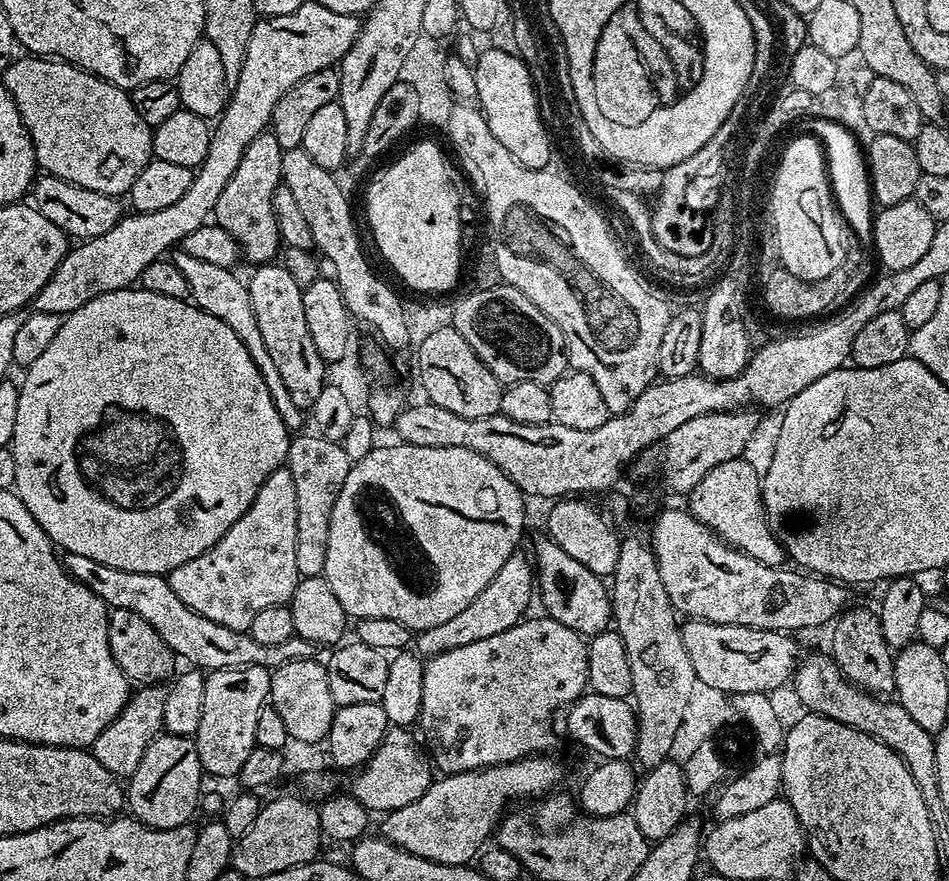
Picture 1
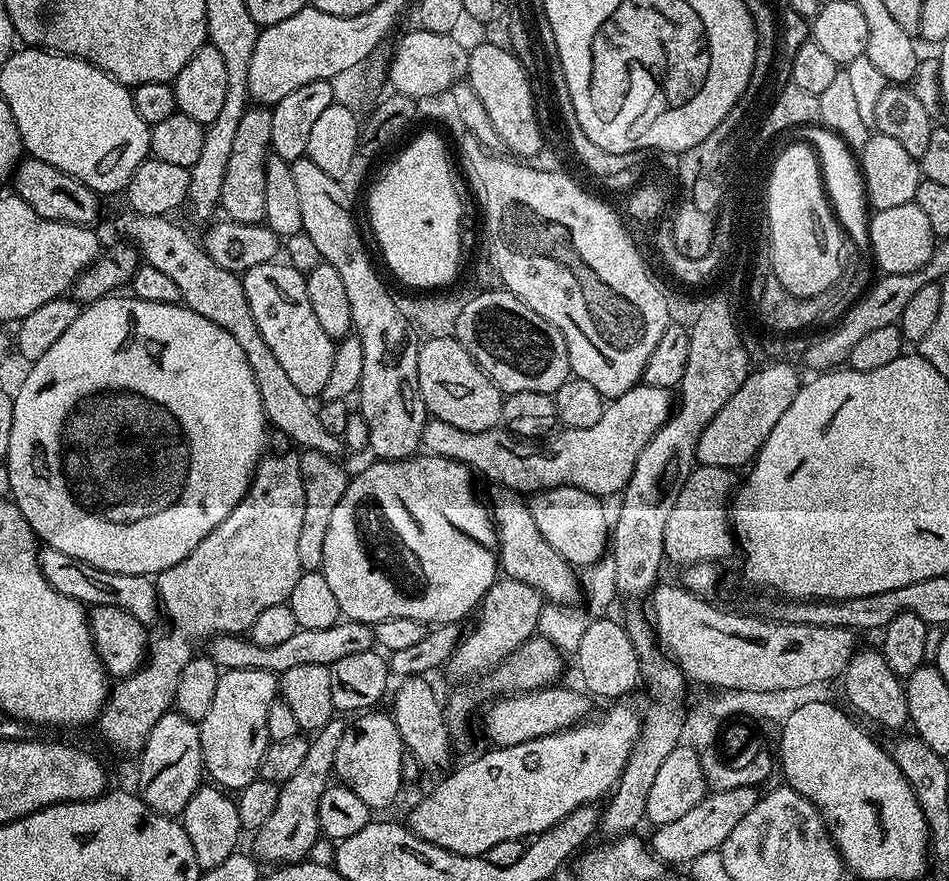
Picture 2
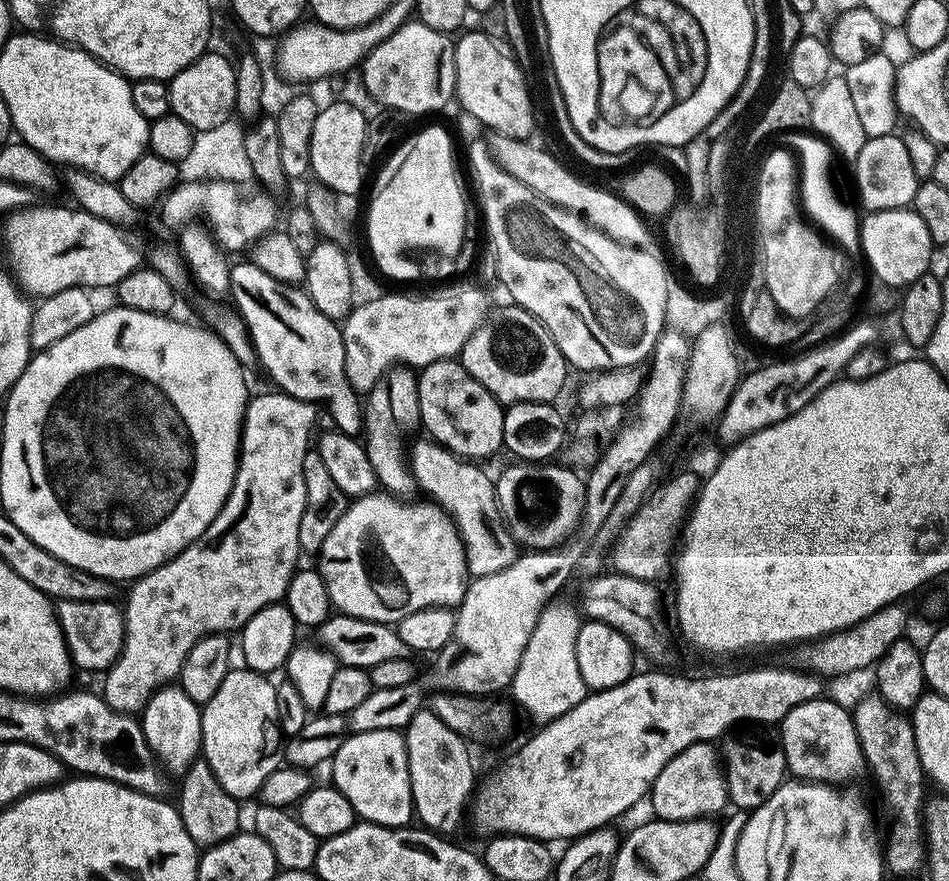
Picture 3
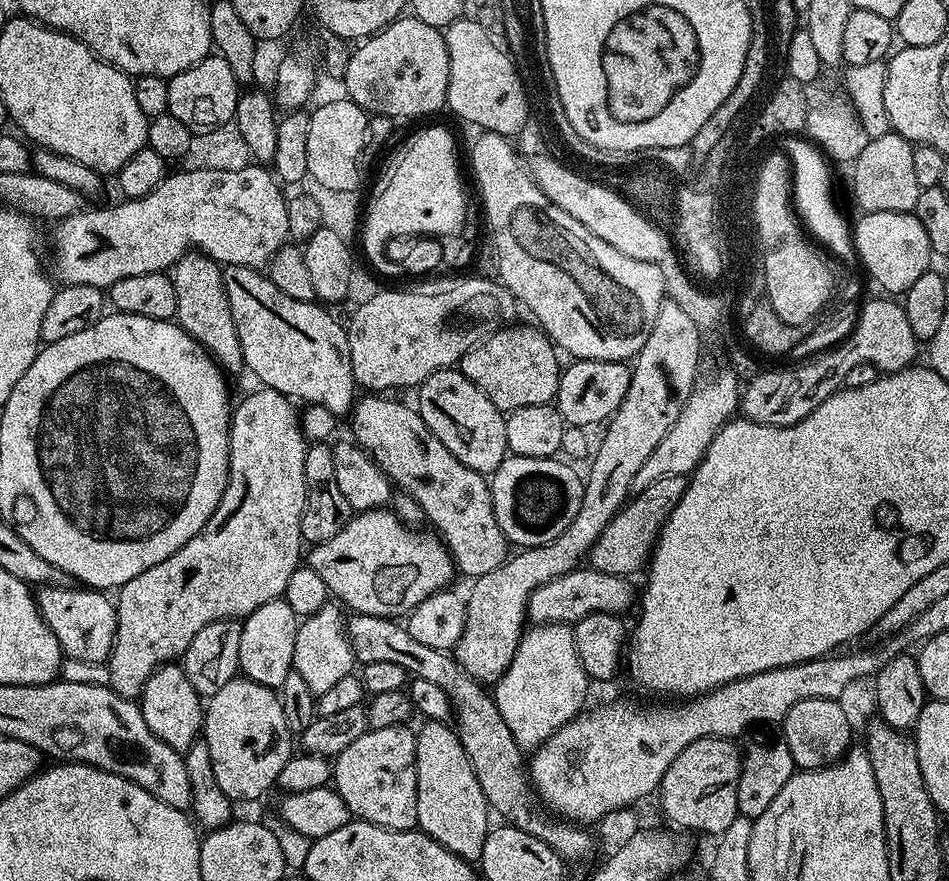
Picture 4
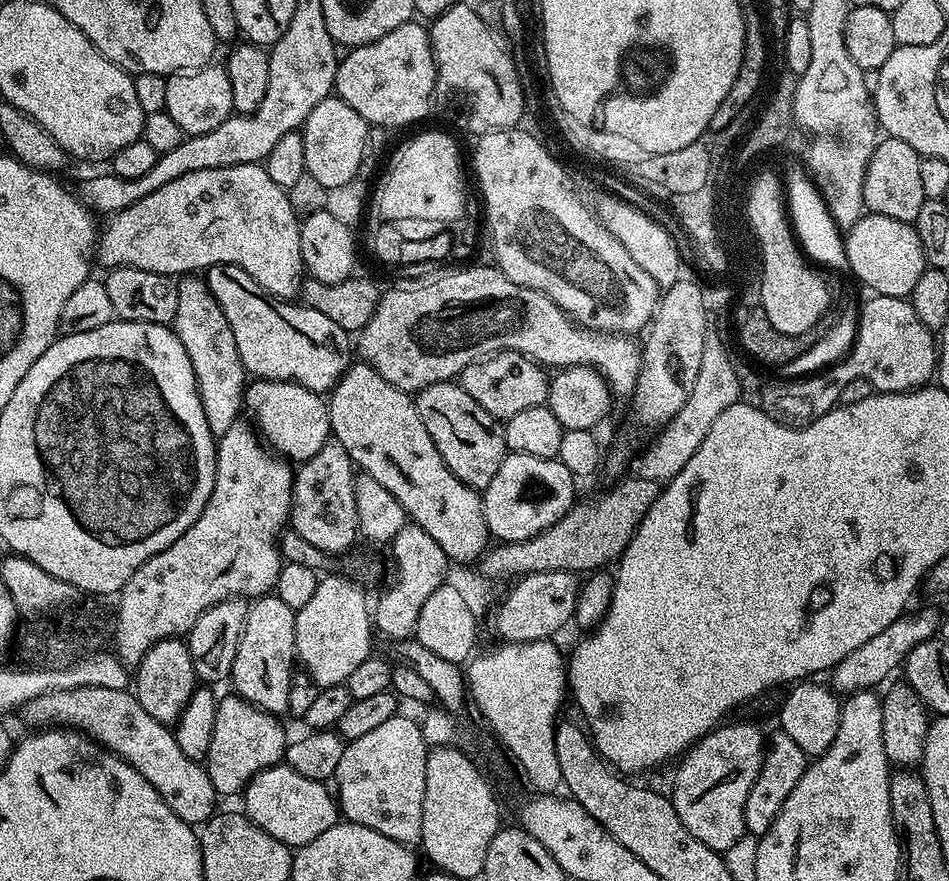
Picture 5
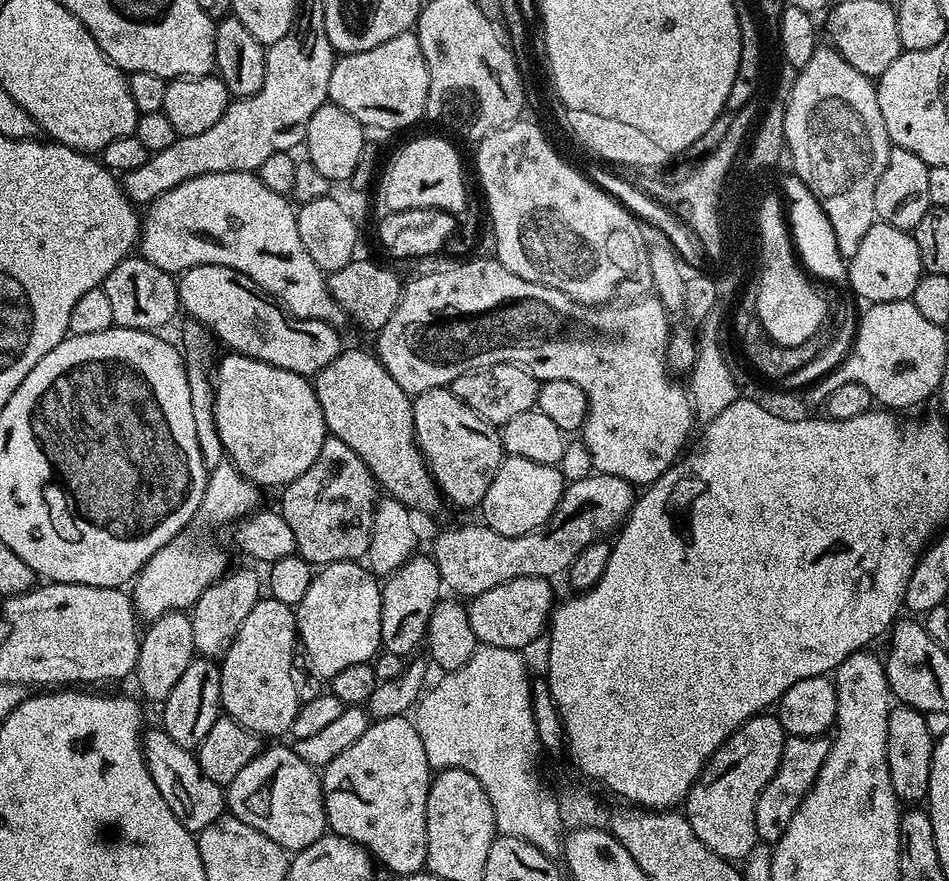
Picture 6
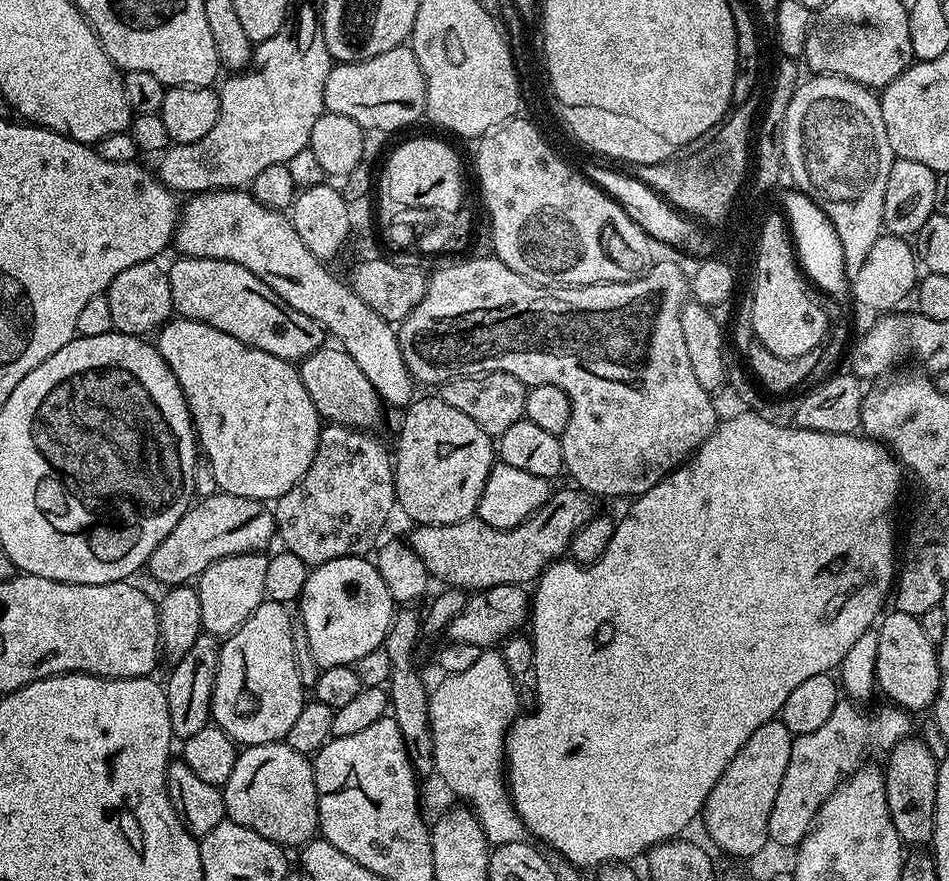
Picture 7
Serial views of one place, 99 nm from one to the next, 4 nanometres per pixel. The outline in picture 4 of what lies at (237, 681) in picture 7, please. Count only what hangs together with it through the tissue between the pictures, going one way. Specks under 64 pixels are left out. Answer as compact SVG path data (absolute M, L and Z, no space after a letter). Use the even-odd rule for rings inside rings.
M283 598L266 602L266 606L258 606L258 610L243 617L240 625L242 642L238 642L240 672L247 679L262 686L273 690L280 689L282 682L286 682L286 674L294 671L292 659L297 627L298 618Z

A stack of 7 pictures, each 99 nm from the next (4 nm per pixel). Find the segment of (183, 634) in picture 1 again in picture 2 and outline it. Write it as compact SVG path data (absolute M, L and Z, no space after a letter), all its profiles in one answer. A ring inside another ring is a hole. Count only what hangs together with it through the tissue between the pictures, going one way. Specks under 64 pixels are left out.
M47 546L39 549L38 559L40 562L40 570L46 578L46 582L50 582L50 586L54 586L54 590L58 590L58 594L66 594L66 598L74 598L85 606L95 606L97 604L101 604L102 606L118 606L118 610L126 610L126 614L134 614L134 618L138 618L138 622L142 622L145 626L152 626L152 623L155 622L156 612L158 616L158 609L160 608L160 598L152 576L139 576L138 574L118 574L117 572L111 572L110 570L98 570L98 566L90 566L90 562L82 562L78 558L70 558L70 554L62 554L62 550L54 550L53 548ZM344 618L326 630L299 629L294 634L290 634L286 642L278 646L258 646L244 634L221 634L211 637L207 644L206 654L221 670L253 668L279 674L294 666L306 666L307 664L327 666L338 662L338 658L346 658L346 654L367 652L373 647L374 632L369 625L362 624L358 620Z

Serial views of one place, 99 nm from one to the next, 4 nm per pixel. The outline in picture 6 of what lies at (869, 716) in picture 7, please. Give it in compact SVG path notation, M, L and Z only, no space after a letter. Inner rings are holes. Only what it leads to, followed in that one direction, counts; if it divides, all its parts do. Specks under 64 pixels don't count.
M788 736L785 739L778 770L774 770L774 778L766 782L754 806L757 841L772 846L778 838L782 838L790 818L794 818L794 810L798 810L802 798L806 798L812 789L818 778L818 770L822 770L822 762L826 762L828 745L829 741L824 736Z

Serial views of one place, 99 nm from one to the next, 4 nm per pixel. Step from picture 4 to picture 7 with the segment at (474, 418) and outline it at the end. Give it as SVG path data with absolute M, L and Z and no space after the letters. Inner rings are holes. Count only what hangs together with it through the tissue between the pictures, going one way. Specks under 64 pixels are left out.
M439 395L424 396L413 399L407 408L403 409L402 416L404 421L400 424L400 437L396 440L396 448L394 444L394 471L396 473L396 502L399 511L404 511L416 526L425 524L457 524L463 520L471 520L476 516L476 507L482 498L482 490L486 490L486 478L490 474L494 463L494 440L486 434L486 430L482 430L482 426L478 426L478 422L474 422L474 418L466 418L466 414L462 414L459 410L454 410L454 406L449 406Z

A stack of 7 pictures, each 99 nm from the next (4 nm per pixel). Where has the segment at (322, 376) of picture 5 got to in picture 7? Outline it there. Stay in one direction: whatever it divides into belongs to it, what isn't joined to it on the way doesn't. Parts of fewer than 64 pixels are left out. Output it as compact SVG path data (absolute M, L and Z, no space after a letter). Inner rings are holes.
M180 256L173 268L167 269L170 278L172 311L185 320L197 320L214 326L246 346L266 350L283 360L299 362L314 350L325 347L326 333L314 318L306 318L290 306L262 278L250 274L246 266L197 256Z

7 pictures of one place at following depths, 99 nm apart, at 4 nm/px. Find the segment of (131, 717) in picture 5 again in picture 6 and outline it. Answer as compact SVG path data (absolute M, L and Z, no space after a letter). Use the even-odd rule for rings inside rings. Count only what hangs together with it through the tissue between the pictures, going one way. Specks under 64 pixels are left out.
M149 727L142 736L144 759L148 761L150 778L154 778L154 786L158 786L158 794L174 810L174 818L186 826L186 830L199 834L203 828L210 826L226 812L226 792L221 785L210 782L206 774L202 774L199 759L189 749L178 746L170 734L164 732L163 727Z

